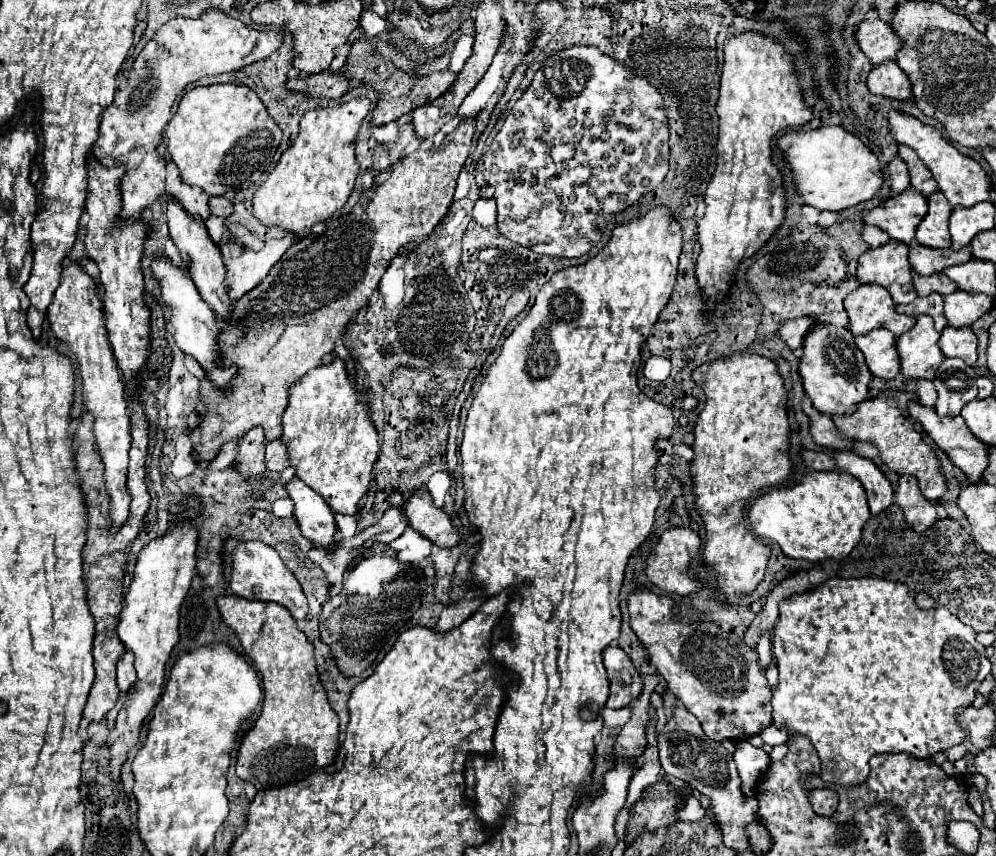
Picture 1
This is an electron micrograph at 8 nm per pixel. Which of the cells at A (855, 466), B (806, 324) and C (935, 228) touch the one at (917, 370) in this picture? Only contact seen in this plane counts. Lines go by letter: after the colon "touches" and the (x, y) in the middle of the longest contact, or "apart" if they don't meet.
A: apart
B: apart
C: apart

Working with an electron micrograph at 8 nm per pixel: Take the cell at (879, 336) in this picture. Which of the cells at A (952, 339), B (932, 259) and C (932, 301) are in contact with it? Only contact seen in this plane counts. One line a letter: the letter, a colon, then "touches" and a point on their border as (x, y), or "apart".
A: apart
B: apart
C: apart

